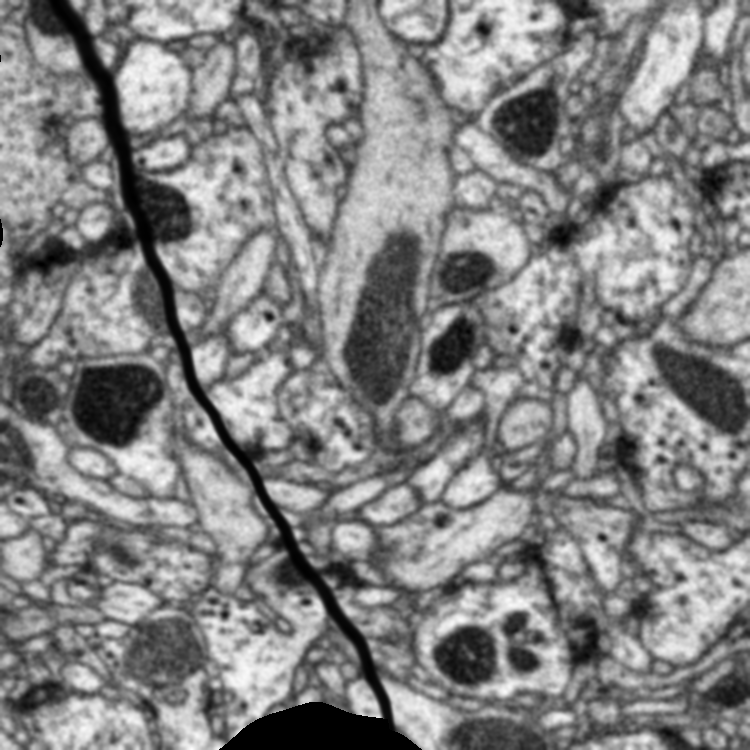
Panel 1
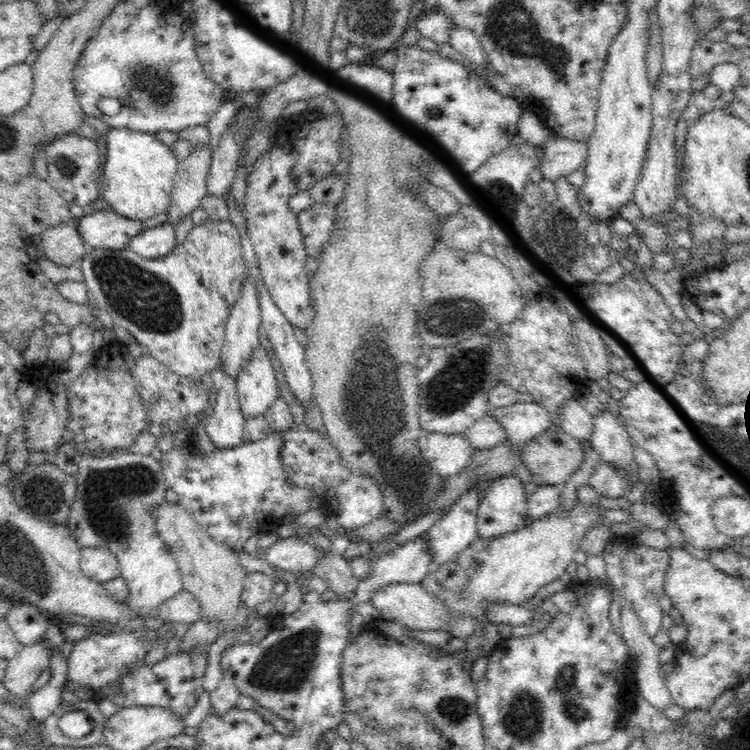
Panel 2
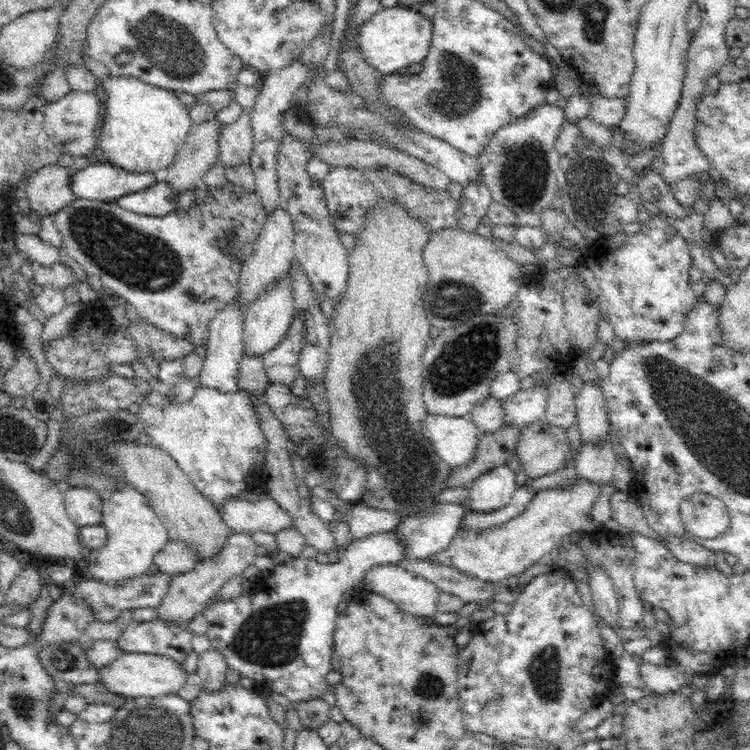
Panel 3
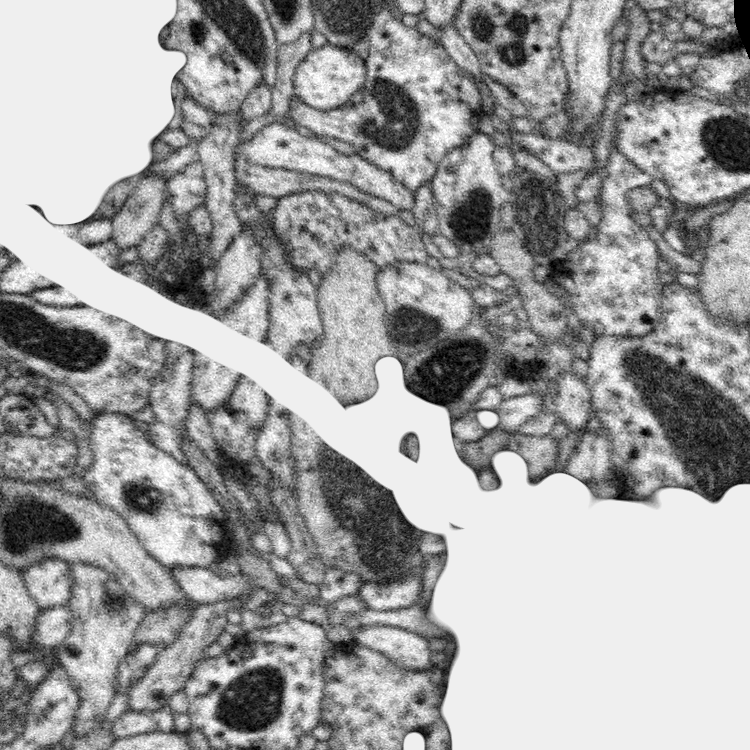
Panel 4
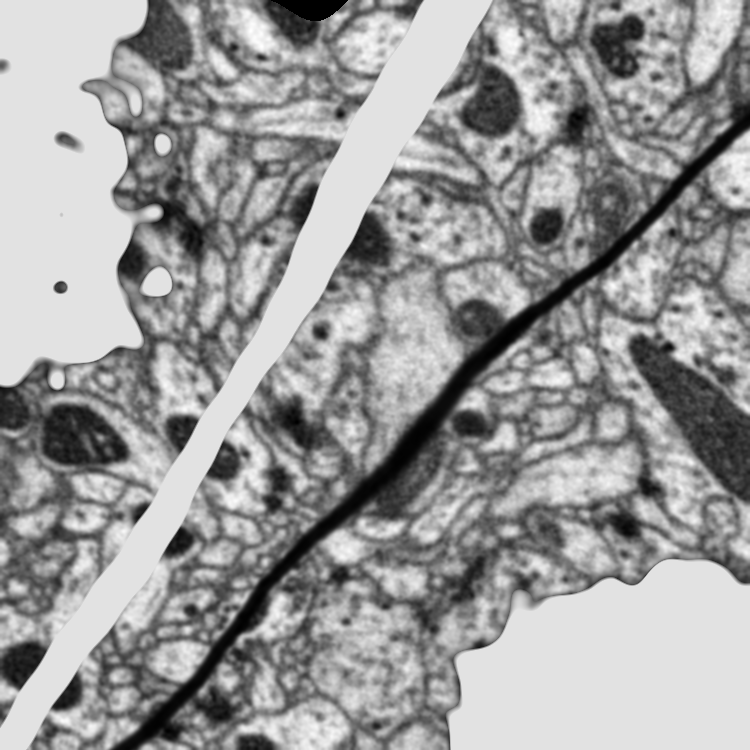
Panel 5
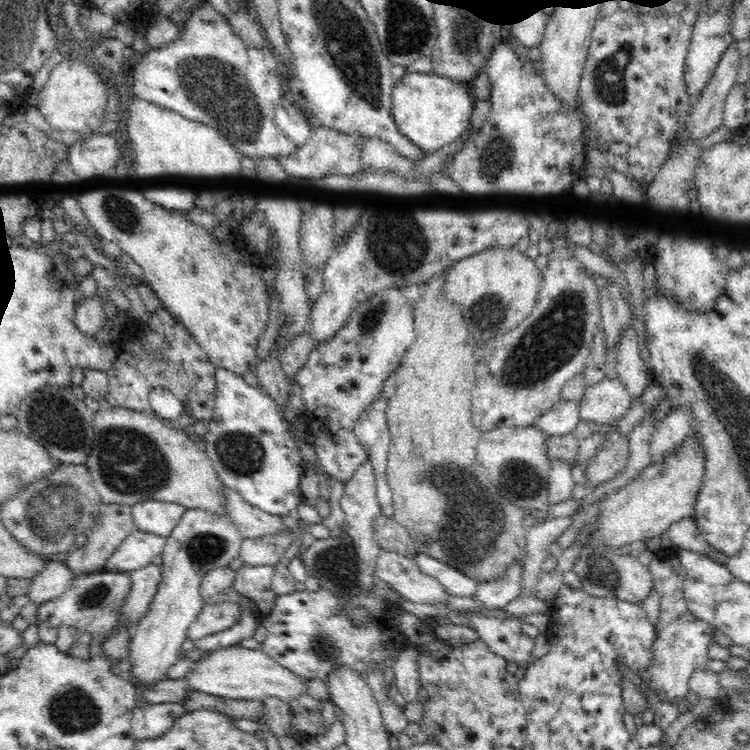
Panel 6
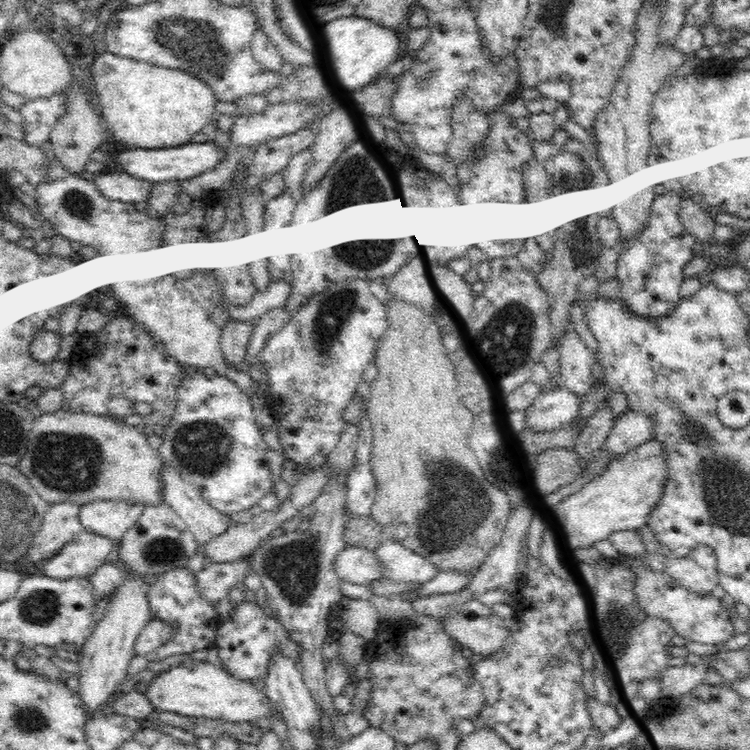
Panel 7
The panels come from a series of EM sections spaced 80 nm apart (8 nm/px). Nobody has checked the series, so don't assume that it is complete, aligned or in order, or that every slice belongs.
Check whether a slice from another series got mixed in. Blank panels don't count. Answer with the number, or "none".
none

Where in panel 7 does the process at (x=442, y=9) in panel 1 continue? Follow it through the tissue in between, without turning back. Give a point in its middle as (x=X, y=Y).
(x=350, y=53)

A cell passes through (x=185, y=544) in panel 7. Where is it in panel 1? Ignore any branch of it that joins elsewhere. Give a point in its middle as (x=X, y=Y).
(x=122, y=406)

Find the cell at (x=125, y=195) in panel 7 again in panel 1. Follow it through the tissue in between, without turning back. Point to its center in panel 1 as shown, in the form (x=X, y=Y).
(x=163, y=154)

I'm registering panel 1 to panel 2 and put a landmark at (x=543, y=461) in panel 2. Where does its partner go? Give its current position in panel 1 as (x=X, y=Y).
(x=519, y=427)

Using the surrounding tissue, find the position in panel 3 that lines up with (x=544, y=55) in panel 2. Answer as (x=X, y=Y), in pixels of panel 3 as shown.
(x=581, y=11)

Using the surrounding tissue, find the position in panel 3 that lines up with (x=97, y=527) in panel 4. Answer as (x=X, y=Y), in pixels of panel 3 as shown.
(x=143, y=462)

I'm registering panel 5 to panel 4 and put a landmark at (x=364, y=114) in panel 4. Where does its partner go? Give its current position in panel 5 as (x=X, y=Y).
(x=467, y=98)

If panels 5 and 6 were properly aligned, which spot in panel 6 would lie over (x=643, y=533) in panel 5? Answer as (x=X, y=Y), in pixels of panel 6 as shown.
(x=682, y=559)

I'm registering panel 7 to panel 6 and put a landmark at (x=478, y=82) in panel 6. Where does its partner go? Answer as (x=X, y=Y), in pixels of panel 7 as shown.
(x=407, y=14)

